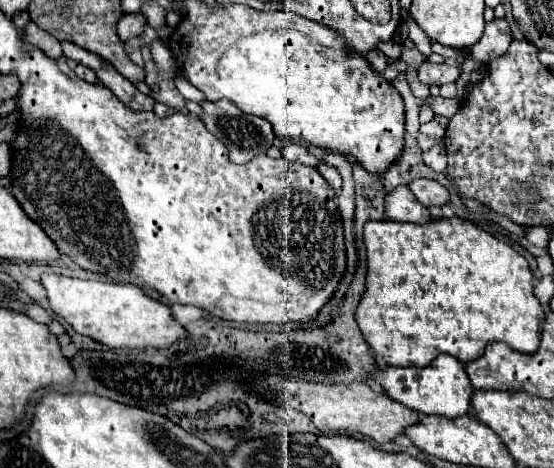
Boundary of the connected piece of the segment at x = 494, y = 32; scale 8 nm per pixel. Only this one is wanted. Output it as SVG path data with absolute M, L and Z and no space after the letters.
M492 19L490 23L486 23L482 39L460 53L466 55L466 59L488 63L498 55L502 55L508 49L510 41L512 41L512 33L508 29L506 19Z

